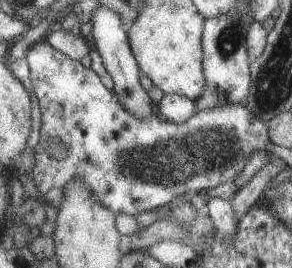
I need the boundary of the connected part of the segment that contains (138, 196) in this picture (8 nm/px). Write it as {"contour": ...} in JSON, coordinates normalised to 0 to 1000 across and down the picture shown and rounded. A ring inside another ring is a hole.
{"contour":[[[158,149],[110,168],[89,213],[103,239],[123,366],[137,373],[147,451],[140,515],[116,560],[113,675],[147,743],[168,765],[188,765],[199,791],[229,743],[229,694],[257,664],[271,664],[325,720],[339,757],[353,757],[394,802],[476,806],[558,772],[647,716],[695,724],[702,709],[743,690],[798,679],[839,631],[853,578],[873,563],[908,563],[908,541],[928,530],[925,455],[887,444],[873,414],[860,414],[846,377],[678,410],[634,459],[558,448],[538,422],[524,437],[483,444],[476,429],[449,429],[449,414],[421,399],[408,354],[390,332],[366,332],[318,257],[291,254],[277,228],[209,198]],[[182,504],[202,507],[233,552],[216,601],[168,590],[161,526]]]}

